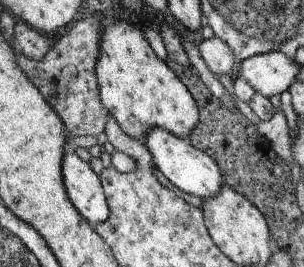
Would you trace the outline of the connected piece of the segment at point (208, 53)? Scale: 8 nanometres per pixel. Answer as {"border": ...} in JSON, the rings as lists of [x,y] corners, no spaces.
{"border":[[[216,36],[208,38],[208,40],[202,40],[202,42],[196,44],[200,58],[204,60],[206,68],[212,72],[217,78],[223,78],[222,74],[230,74],[232,72],[232,65],[235,60],[230,52],[230,48],[218,40]]]}

